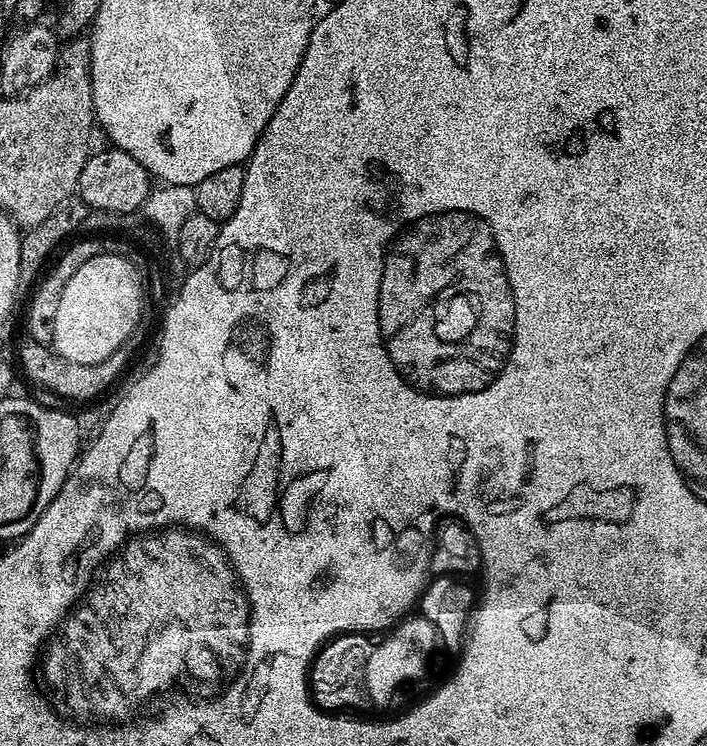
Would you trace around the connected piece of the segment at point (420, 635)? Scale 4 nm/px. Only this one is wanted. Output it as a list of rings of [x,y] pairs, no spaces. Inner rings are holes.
[[[436,512],[432,528],[428,528],[428,544],[424,544],[424,576],[420,576],[420,588],[408,600],[402,617],[404,636],[383,640],[383,635],[369,634],[368,628],[335,628],[328,636],[320,636],[308,664],[304,664],[304,700],[308,700],[308,708],[324,720],[348,720],[348,724],[368,724],[368,728],[392,728],[392,724],[408,720],[412,712],[420,712],[428,700],[436,700],[460,676],[464,656],[468,656],[468,640],[472,640],[472,620],[484,608],[484,596],[488,596],[488,560],[484,560],[484,544],[480,544],[476,528],[460,512]],[[438,548],[440,564],[434,563]],[[420,612],[436,612],[436,628]]]

